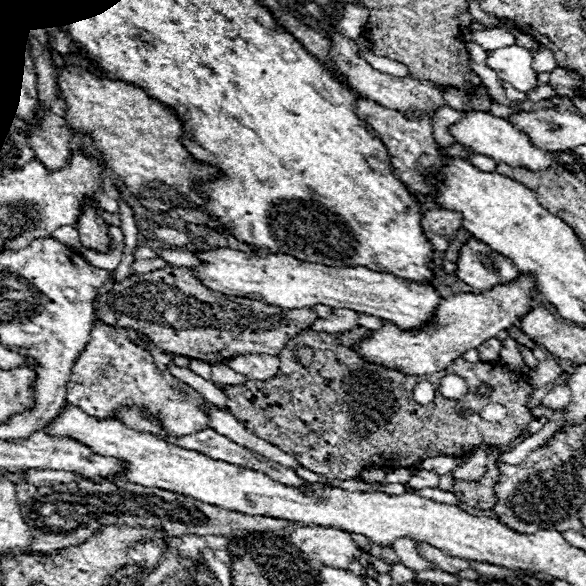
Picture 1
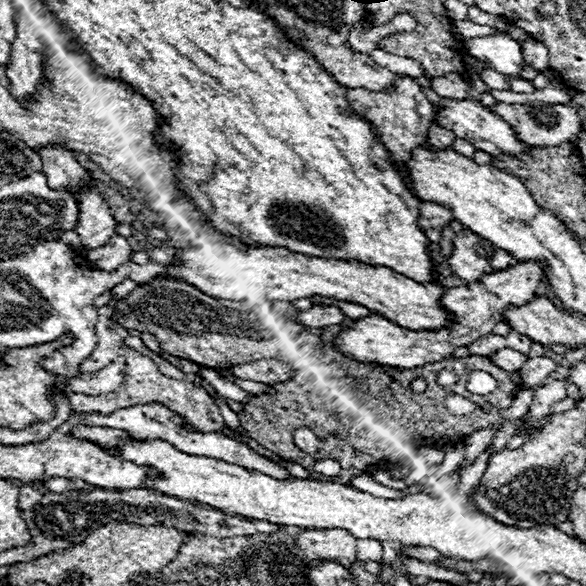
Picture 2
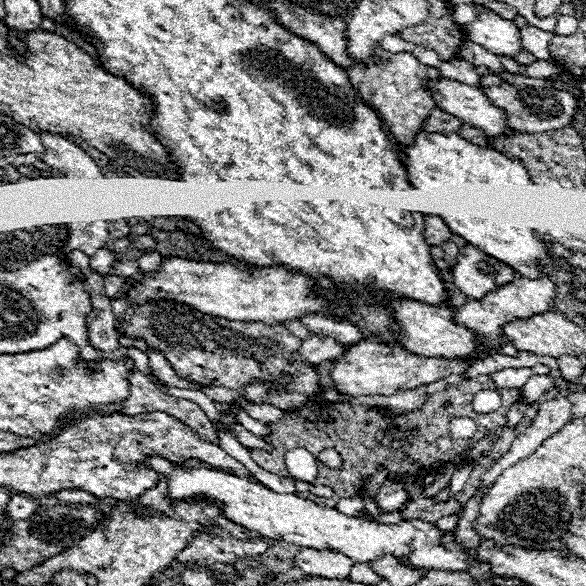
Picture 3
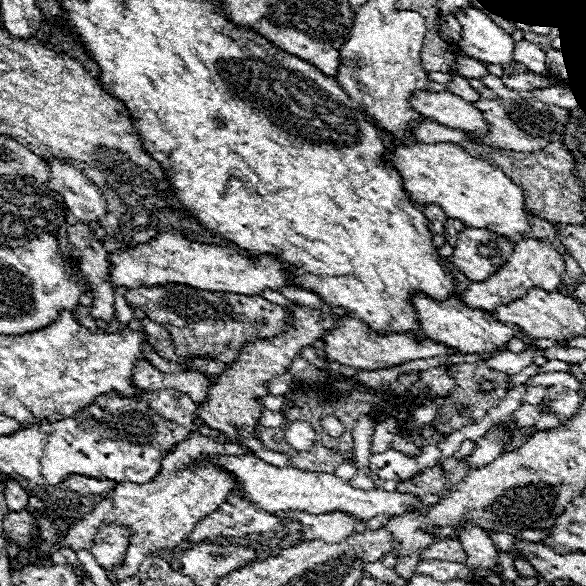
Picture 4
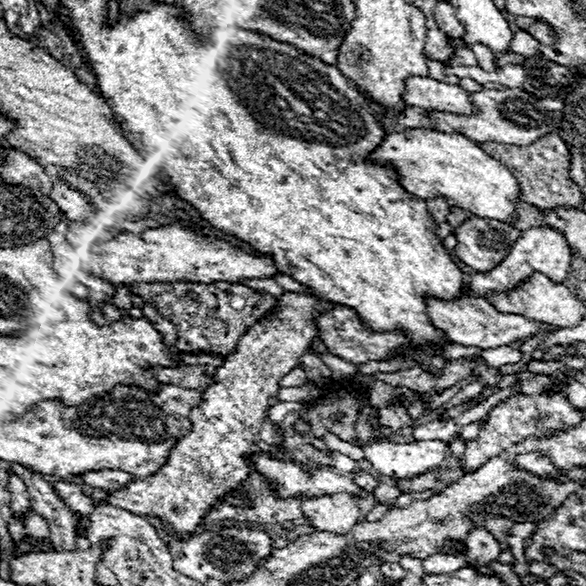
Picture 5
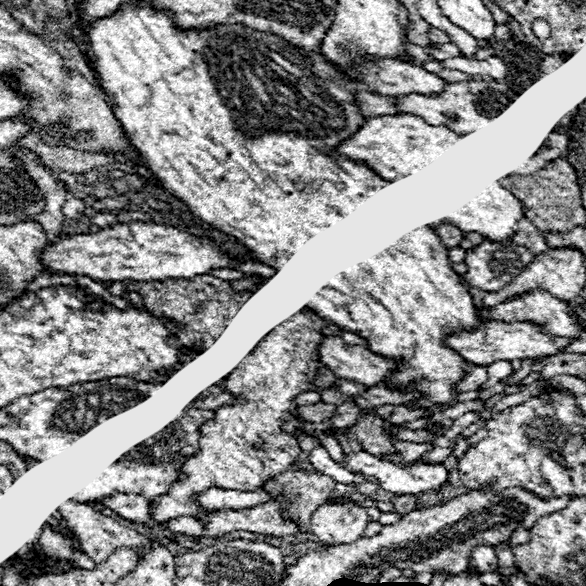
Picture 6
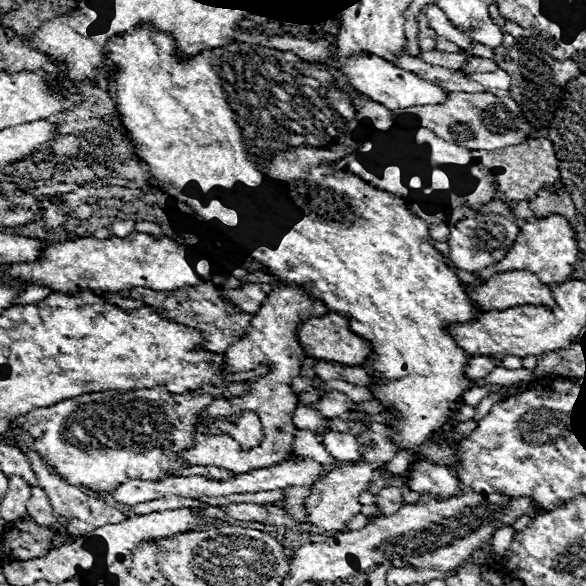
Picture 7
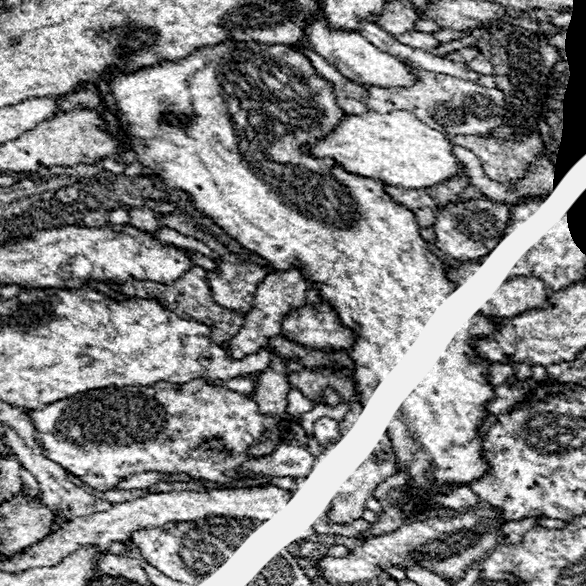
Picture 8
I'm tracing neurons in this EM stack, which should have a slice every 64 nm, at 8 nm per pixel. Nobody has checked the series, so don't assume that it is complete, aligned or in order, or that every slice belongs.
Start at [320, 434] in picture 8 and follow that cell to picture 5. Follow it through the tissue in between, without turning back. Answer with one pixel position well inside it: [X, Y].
[400, 461]

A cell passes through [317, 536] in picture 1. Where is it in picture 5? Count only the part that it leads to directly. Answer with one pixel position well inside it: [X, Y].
[338, 514]

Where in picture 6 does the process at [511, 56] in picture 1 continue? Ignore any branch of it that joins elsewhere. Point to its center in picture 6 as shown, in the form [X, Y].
[460, 2]

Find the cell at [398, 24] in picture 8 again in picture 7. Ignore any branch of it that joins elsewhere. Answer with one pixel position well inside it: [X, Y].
[427, 36]

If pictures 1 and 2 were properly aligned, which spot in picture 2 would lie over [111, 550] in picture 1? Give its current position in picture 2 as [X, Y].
[116, 556]

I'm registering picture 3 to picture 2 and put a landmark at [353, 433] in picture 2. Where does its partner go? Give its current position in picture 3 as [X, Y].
[347, 460]

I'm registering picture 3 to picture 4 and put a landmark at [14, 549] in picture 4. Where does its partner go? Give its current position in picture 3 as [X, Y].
[14, 563]

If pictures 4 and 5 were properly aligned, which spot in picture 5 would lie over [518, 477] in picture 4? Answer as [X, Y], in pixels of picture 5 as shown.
[522, 470]

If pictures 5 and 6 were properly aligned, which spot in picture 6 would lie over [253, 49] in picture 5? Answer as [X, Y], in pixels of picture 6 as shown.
[238, 40]

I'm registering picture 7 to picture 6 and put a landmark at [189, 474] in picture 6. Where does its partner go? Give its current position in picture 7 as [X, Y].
[179, 461]

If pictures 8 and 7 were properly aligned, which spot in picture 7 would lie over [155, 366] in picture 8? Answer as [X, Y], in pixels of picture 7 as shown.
[159, 370]

